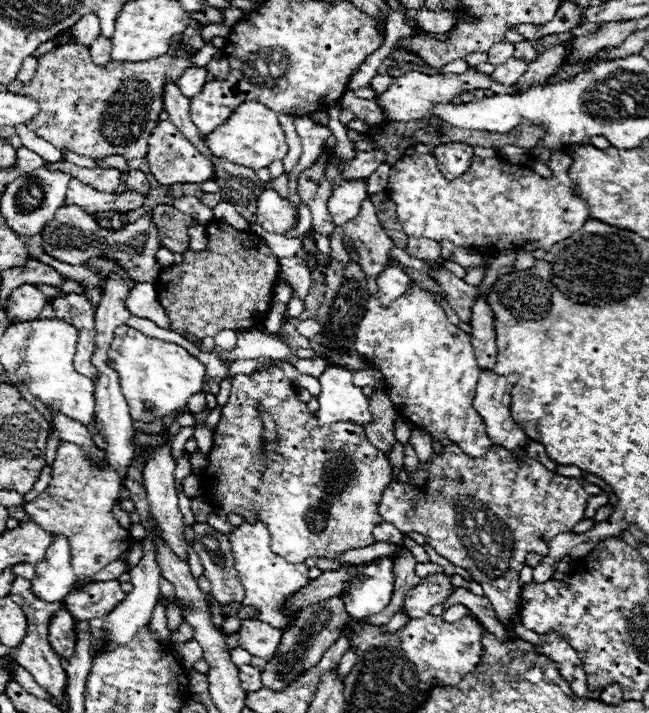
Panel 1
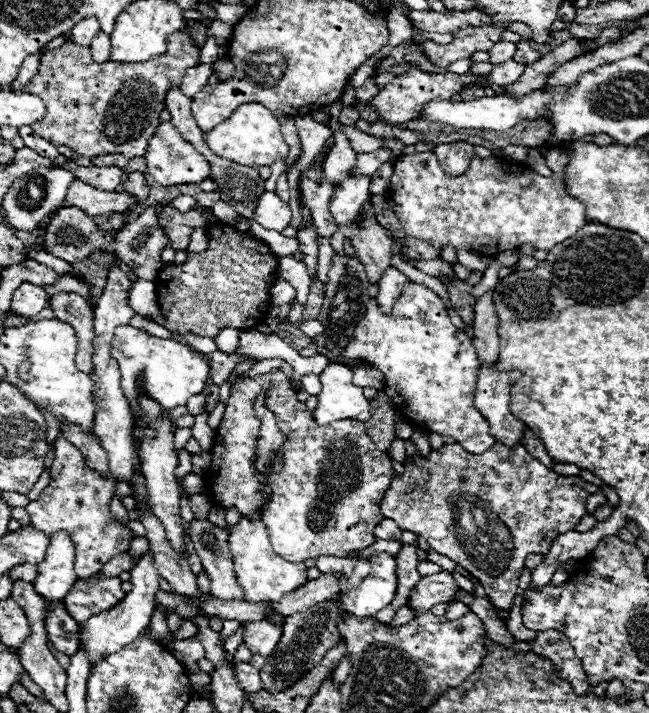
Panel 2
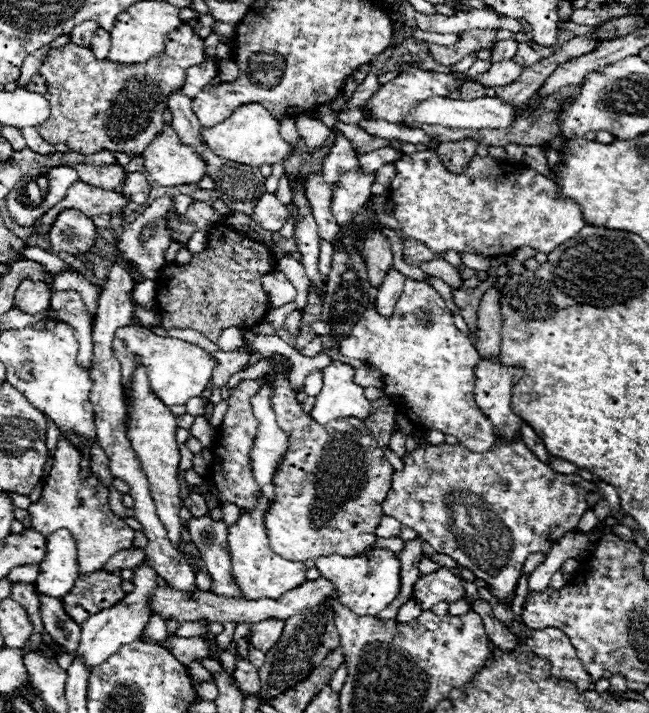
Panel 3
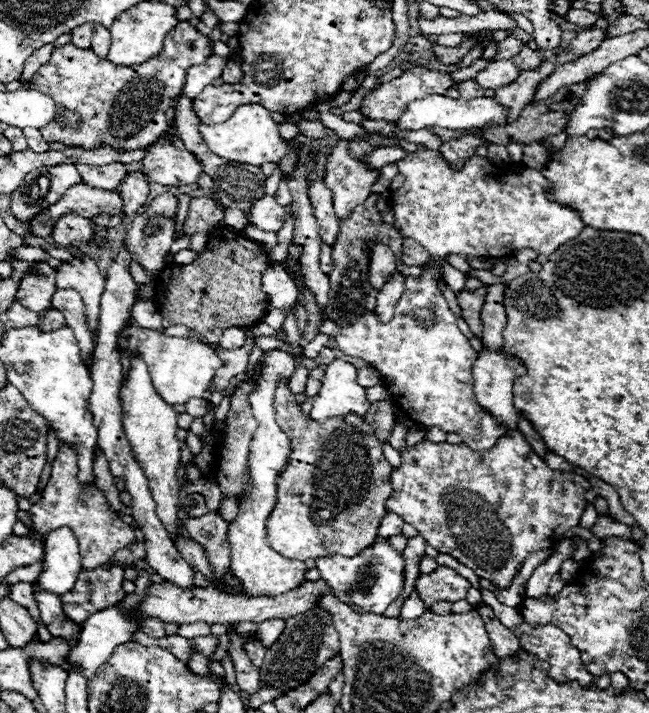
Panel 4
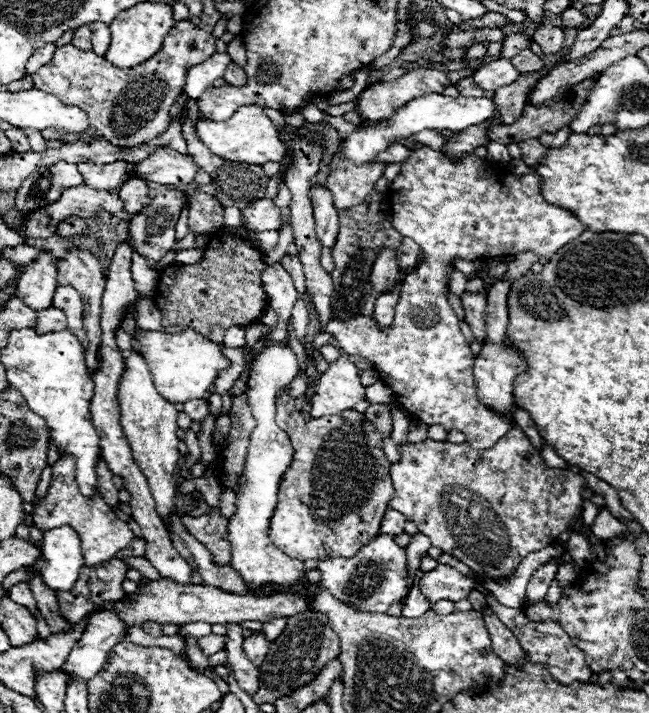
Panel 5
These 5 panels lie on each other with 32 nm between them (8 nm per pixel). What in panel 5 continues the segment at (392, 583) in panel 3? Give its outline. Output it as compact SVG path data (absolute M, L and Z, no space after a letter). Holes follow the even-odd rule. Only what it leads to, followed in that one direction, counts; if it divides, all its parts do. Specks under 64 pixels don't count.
M378 534L364 546L356 556L344 558L326 558L318 562L318 570L322 574L322 586L352 606L356 612L378 612L384 614L392 602L404 600L408 586L408 570L406 570L406 552L394 544L394 536Z

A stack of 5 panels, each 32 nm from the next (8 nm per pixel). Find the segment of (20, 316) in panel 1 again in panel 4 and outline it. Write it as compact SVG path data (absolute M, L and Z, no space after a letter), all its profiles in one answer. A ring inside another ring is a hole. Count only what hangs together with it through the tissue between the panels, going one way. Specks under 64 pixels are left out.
M38 262L38 272L40 272L40 276L26 274L20 280L20 286L16 292L16 300L26 310L32 310L32 312L48 310L52 306L50 302L52 302L52 294L56 290L56 286L54 286L56 272L46 262Z

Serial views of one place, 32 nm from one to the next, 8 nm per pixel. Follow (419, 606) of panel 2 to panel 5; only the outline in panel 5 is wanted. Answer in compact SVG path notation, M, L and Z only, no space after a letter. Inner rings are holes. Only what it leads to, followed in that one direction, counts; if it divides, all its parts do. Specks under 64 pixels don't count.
M438 564L436 570L426 572L420 578L420 592L430 604L438 600L452 600L452 602L464 600L468 598L468 592L472 588L474 588L472 578L462 576L458 570L446 564Z

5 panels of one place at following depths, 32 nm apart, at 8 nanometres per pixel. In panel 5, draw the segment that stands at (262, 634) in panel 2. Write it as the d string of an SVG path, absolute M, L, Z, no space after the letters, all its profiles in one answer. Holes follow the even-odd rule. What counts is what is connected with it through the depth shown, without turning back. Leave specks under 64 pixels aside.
M272 618L272 622L264 622L262 634L268 642L274 642L284 632L284 626L286 626L286 618Z

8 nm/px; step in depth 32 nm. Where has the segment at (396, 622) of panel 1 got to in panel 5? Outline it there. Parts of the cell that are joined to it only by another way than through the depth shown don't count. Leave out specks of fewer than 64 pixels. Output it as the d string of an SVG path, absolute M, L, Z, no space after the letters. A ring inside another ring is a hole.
M418 570L416 574L416 580L414 580L414 588L412 592L408 594L404 606L402 606L402 616L404 618L420 618L422 614L426 614L428 610L432 610L432 604L428 604L426 598L422 598L422 592L418 588L418 580L422 576L422 570Z

